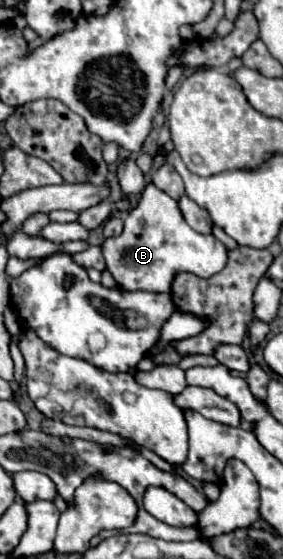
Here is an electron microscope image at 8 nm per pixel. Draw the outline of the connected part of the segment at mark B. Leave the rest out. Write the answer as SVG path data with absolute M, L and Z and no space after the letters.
M149 183L139 203L129 211L121 235L105 239L103 255L107 261L107 271L113 275L117 285L125 291L153 291L169 293L171 281L179 272L190 272L200 278L210 278L219 273L227 263L225 245L213 235L201 235L193 231L183 219L179 205L167 193L159 191Z

